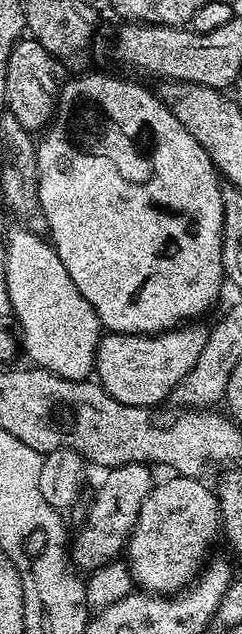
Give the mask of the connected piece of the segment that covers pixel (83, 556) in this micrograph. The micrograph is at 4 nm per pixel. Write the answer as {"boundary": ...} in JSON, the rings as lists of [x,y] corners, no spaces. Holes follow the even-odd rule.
{"boundary":[[[125,463],[119,467],[109,468],[90,503],[90,512],[78,532],[73,532],[72,542],[68,547],[68,555],[73,566],[79,572],[91,573],[106,563],[117,560],[134,530],[142,503],[148,497],[152,486],[151,468],[144,463]],[[74,543],[74,544],[73,544]],[[78,567],[79,568],[78,568]],[[82,570],[82,571],[81,571]]]}

